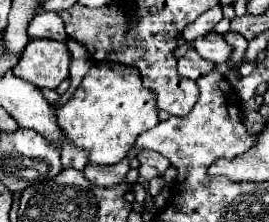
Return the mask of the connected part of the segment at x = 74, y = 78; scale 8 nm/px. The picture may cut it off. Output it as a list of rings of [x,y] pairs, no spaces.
[[[69,40],[67,48],[69,48],[69,52],[71,52],[71,56],[73,56],[73,62],[71,62],[71,85],[69,86],[67,92],[60,96],[58,105],[51,106],[54,110],[65,104],[67,100],[71,98],[73,92],[75,92],[75,88],[79,86],[81,78],[87,74],[89,66],[93,64],[93,60],[89,58],[89,52],[87,52],[87,50],[85,50],[85,46],[81,46],[79,42]]]

